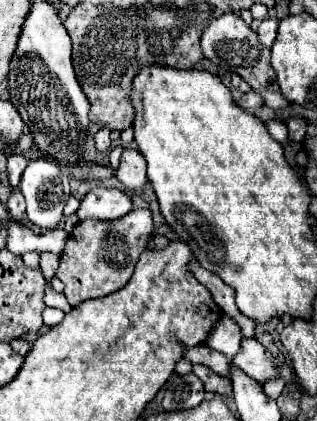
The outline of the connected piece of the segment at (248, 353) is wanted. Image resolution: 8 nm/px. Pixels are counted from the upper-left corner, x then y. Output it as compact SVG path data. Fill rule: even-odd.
M242 339L240 351L232 357L232 365L242 369L248 377L256 379L258 383L264 383L272 377L284 377L286 381L294 379L294 373L290 367L274 369L272 361L274 357L256 339Z

